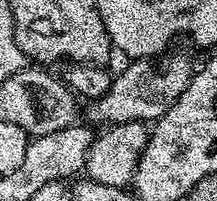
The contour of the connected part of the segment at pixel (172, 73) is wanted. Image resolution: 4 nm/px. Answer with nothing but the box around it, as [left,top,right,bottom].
[87,54,194,128]

